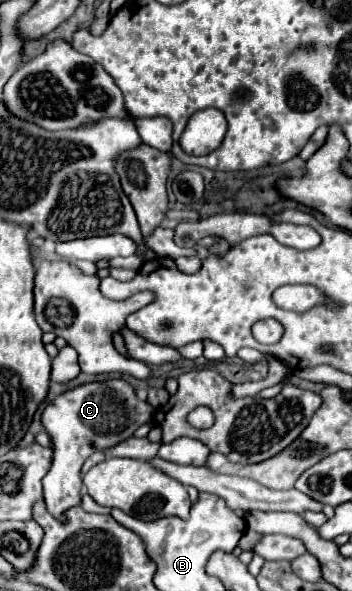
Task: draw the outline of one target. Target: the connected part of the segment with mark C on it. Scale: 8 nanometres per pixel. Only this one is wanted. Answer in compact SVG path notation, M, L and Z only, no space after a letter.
M123 380L91 382L67 390L55 398L43 412L43 426L53 442L53 466L43 478L45 506L57 520L65 522L65 512L81 504L81 466L85 458L97 450L113 446L133 436L133 432L151 420L153 406L139 400L133 388Z

